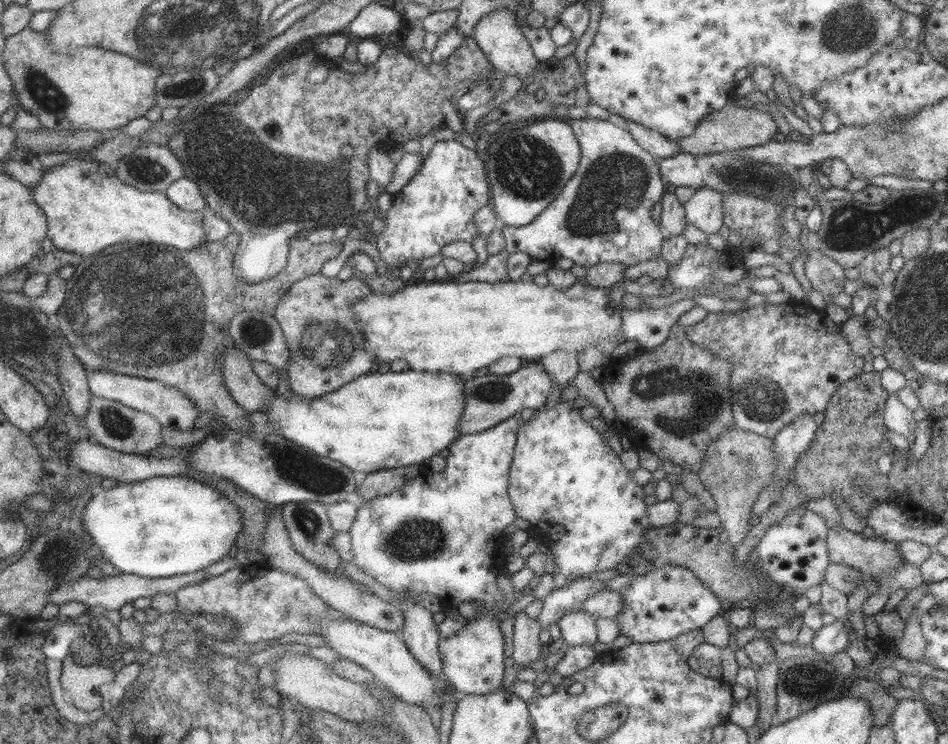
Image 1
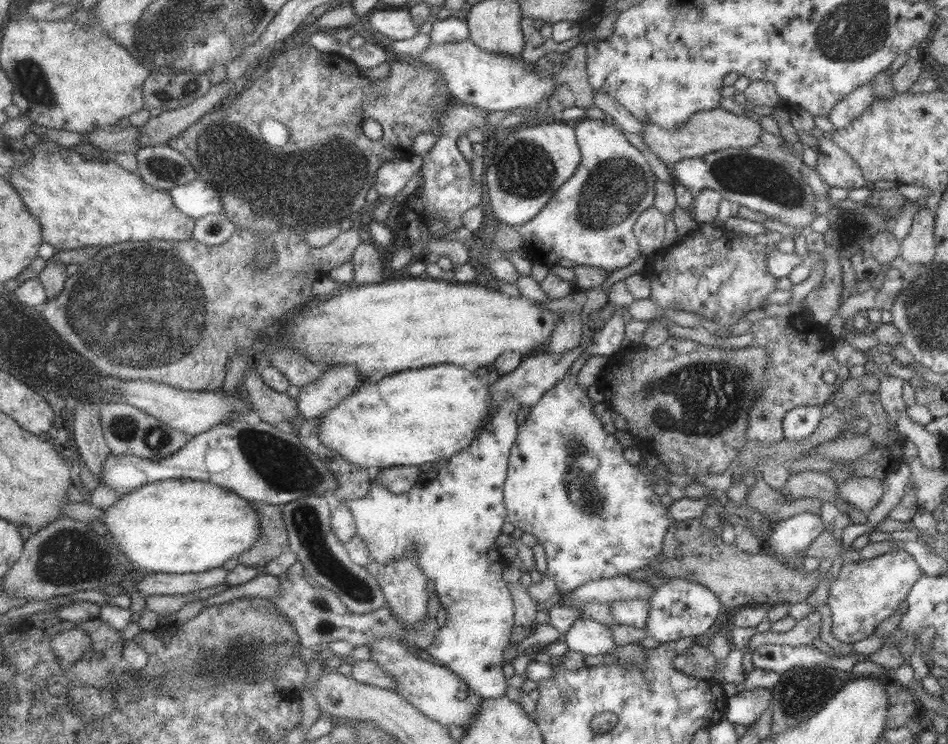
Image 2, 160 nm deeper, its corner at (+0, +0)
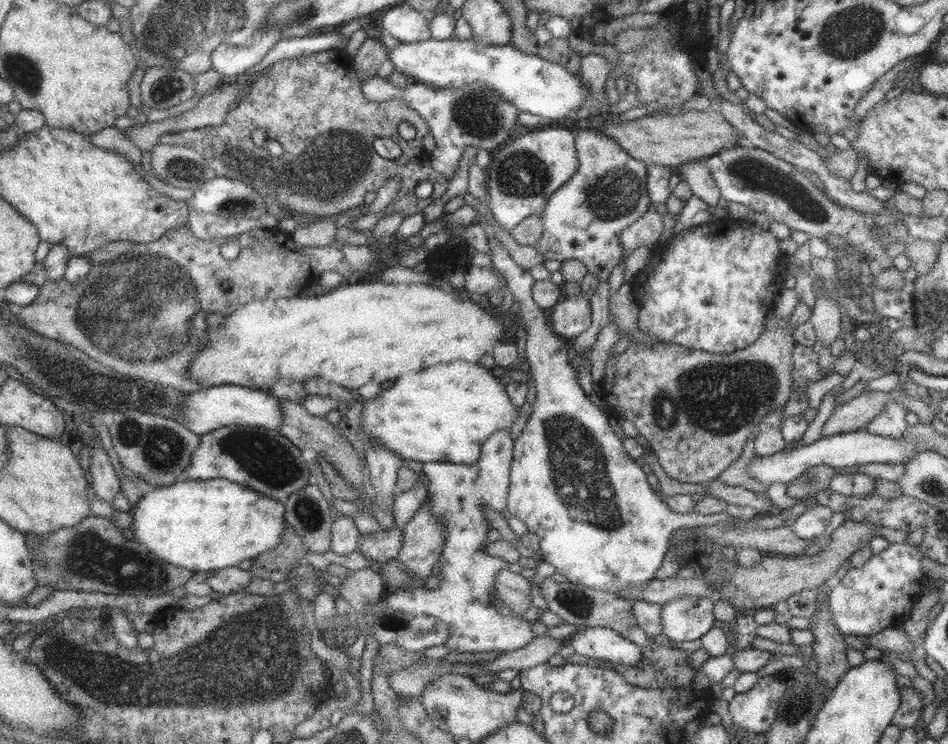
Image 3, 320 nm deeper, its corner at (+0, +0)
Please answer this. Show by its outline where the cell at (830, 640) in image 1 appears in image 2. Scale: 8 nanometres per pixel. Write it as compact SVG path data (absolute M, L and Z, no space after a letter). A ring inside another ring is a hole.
M902 549L879 554L873 559L845 561L841 565L837 577L833 582L830 582L828 597L825 602L830 610L831 635L841 643L851 643L859 646L863 639L872 635L873 630L876 630L876 625L895 614L896 608L899 608L899 605L906 600L911 586L921 576L915 560Z

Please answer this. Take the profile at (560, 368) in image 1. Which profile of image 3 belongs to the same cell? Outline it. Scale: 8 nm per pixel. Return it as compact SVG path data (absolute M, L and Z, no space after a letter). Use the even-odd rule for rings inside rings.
M582 292L569 298L563 296L547 316L551 330L568 341L587 330L591 322L589 302Z

